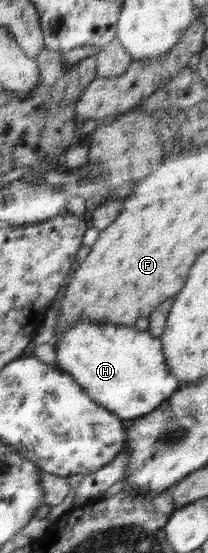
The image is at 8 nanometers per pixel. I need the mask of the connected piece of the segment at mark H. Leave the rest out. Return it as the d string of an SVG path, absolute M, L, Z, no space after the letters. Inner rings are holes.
M74 320L72 328L68 328L54 341L57 369L70 374L83 388L83 392L100 406L114 412L116 417L134 420L143 417L167 401L182 386L178 377L172 375L168 365L164 363L162 341L159 337L153 337L148 331L140 331L134 326L94 322L84 324L84 322L88 320Z

